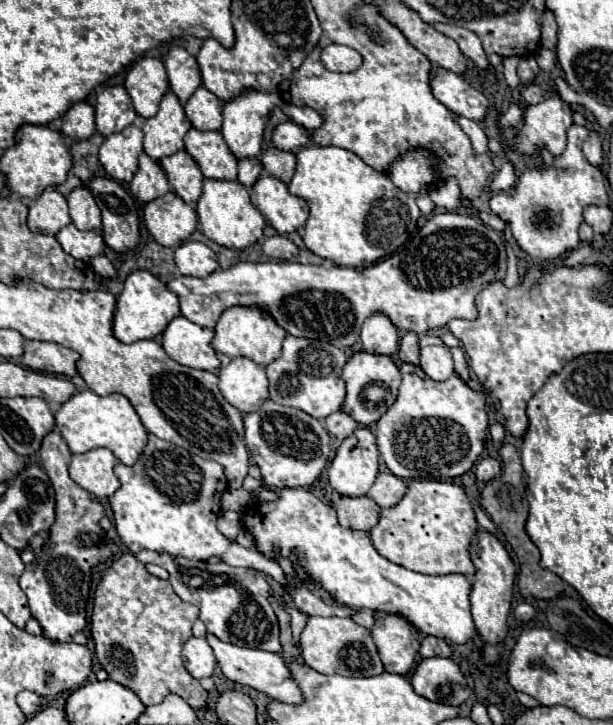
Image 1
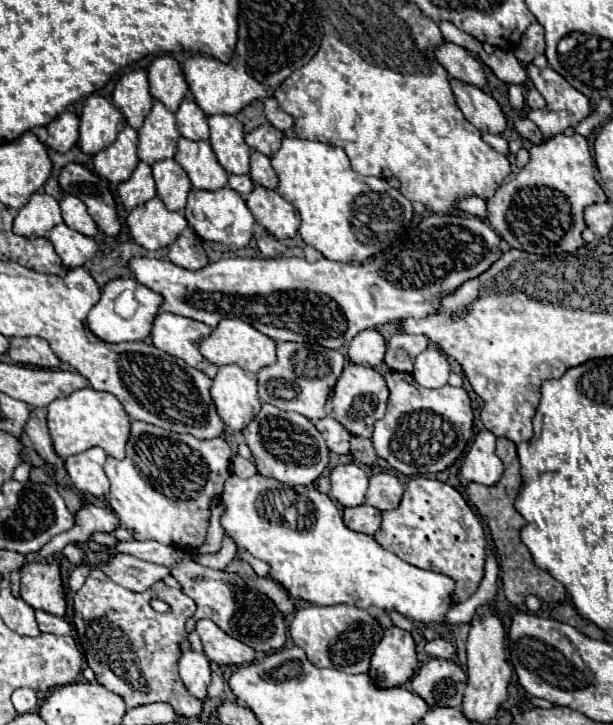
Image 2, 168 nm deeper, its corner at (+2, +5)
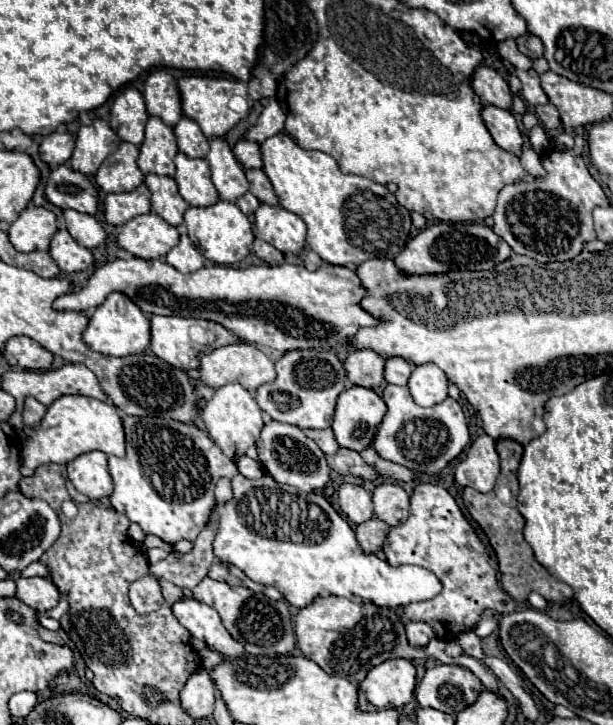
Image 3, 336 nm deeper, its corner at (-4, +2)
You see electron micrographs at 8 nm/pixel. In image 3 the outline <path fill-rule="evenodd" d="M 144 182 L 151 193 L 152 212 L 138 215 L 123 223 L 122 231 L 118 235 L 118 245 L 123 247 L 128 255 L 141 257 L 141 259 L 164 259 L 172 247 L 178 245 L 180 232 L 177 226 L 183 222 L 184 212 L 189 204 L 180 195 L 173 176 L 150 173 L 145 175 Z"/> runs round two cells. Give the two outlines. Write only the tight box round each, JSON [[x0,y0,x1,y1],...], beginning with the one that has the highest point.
[[144,173,189,226],[118,213,180,259]]

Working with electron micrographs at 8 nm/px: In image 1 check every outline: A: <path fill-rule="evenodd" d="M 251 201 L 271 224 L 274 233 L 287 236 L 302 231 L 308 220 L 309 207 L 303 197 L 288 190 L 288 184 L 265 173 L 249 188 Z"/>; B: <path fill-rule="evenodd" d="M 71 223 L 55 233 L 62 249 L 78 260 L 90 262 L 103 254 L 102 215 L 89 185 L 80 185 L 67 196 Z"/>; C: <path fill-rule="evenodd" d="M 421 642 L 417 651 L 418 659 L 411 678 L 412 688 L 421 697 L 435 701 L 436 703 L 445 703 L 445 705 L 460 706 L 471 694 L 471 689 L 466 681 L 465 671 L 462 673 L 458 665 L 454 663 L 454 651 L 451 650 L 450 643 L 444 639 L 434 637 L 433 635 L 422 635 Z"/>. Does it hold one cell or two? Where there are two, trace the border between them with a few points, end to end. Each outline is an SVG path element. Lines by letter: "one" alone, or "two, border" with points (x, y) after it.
A: one
B: two, border (71, 221), (77, 228), (98, 230), (100, 232)
C: two, border (452, 657), (430, 656), (420, 658)

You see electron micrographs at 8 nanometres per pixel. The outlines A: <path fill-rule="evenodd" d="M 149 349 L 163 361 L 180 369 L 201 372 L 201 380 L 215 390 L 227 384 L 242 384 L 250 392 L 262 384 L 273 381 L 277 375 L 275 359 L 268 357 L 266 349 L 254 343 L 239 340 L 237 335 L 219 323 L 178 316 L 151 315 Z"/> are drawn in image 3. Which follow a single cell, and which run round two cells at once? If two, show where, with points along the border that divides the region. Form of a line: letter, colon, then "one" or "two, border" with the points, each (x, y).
A: two, border (239, 341), (217, 346), (204, 352), (199, 357), (199, 368)

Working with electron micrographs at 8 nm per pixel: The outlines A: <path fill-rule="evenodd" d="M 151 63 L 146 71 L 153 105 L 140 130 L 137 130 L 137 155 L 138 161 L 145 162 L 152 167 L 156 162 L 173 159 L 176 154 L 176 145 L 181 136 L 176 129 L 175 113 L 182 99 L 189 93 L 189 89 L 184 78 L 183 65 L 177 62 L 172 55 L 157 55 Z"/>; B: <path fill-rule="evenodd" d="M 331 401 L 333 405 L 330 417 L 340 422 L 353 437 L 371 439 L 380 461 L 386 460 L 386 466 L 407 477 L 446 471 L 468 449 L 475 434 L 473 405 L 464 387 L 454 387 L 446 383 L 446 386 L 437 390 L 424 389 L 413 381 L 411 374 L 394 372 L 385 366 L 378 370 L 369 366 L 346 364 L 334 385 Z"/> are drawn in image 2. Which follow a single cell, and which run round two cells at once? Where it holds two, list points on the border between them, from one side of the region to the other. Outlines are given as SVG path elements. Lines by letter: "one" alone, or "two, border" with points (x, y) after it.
A: two, border (153, 101), (159, 101), (174, 113)
B: two, border (380, 370), (379, 372), (388, 391), (388, 397), (384, 414), (372, 427), (371, 438)

